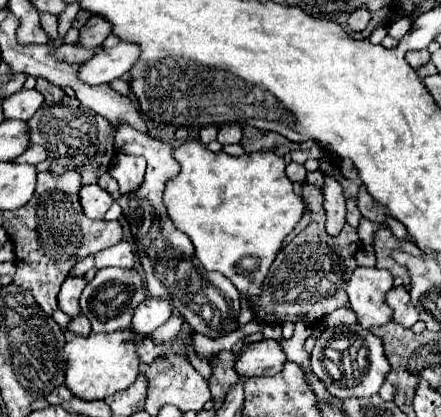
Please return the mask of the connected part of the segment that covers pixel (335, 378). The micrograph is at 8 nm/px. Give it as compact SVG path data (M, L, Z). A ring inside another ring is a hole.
M355 324L351 328L341 326L323 332L311 352L311 370L329 386L331 394L337 394L337 398L371 398L379 392L389 372L389 362L383 354L383 342Z

